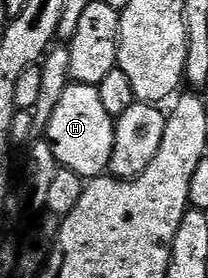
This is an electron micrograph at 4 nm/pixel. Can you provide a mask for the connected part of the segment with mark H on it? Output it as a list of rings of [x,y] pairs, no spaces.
[[[74,81],[65,89],[57,109],[53,109],[53,117],[45,132],[46,142],[50,143],[55,154],[55,160],[59,162],[60,167],[68,167],[69,170],[77,173],[85,181],[99,178],[110,168],[114,136],[115,119],[109,113],[105,113],[105,105],[101,105],[101,93],[98,86]]]

